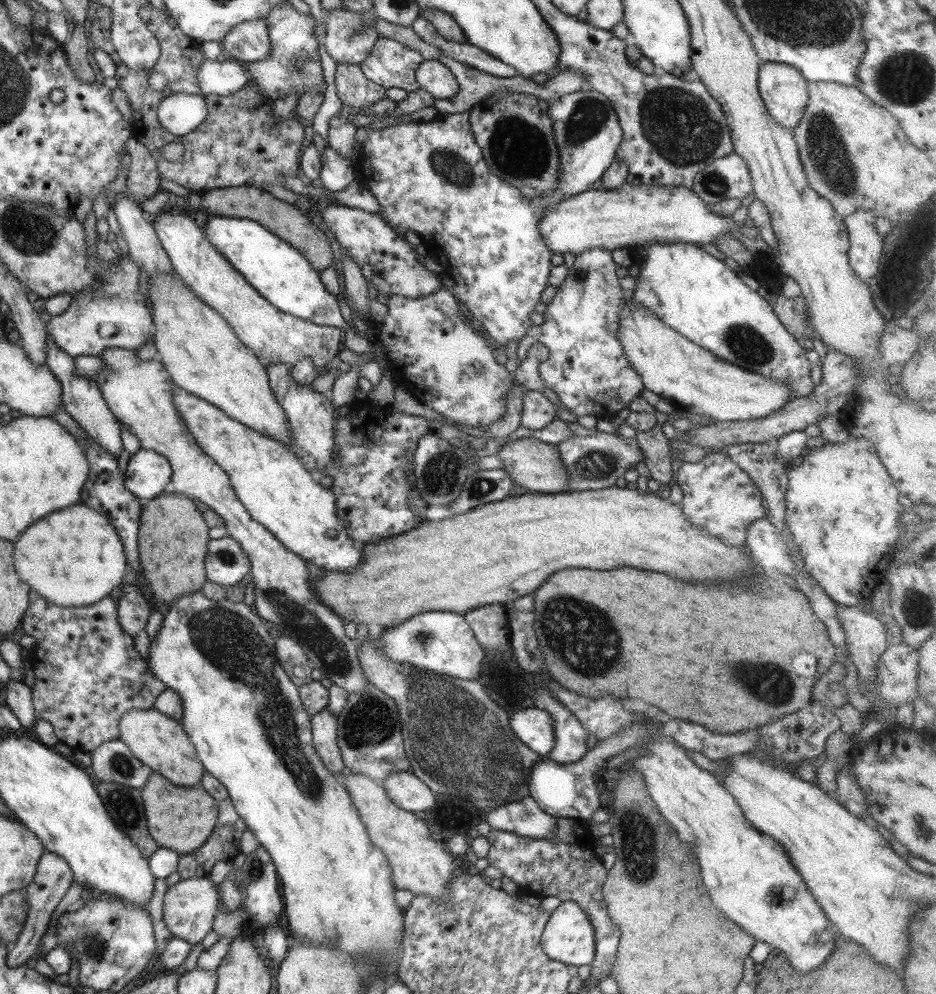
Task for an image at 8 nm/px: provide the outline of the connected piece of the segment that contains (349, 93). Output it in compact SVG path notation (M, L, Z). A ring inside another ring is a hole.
M337 63L335 83L343 105L362 114L376 101L386 97L386 88L368 80L359 65Z

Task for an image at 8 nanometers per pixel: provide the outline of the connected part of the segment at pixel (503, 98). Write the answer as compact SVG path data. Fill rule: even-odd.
M496 92L468 110L470 125L476 145L480 147L488 169L504 182L517 189L528 185L536 189L537 194L546 194L558 187L560 150L556 147L553 132L553 120L547 114L549 101L542 101L531 95L516 92Z

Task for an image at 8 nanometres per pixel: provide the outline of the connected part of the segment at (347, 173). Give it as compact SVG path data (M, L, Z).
M326 146L320 156L323 161L323 172L319 178L324 188L333 194L342 192L350 182L359 177L357 171L343 158L342 154L338 154L332 147Z

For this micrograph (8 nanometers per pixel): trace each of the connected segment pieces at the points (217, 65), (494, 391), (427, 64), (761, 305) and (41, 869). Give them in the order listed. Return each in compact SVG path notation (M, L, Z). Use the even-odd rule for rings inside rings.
M205 59L198 68L197 79L204 96L232 96L242 90L249 76L246 68L232 59L223 62Z
M446 287L438 288L430 296L413 299L402 295L388 295L388 314L378 330L378 342L382 345L386 358L390 360L389 370L396 385L406 387L426 406L433 408L450 421L464 426L486 429L492 422L500 420L506 414L506 394L515 384L510 372L495 358L496 350L472 327L466 315L460 311L458 301Z
M423 60L416 70L415 77L419 88L429 92L435 100L449 100L458 95L456 77L438 60Z
M686 244L642 247L638 250L638 258L638 281L636 289L630 294L636 306L648 308L664 324L721 359L748 372L788 383L791 386L790 398L806 398L814 393L815 384L810 379L812 364L806 359L807 350L802 348L794 335L782 325L772 304L760 296L758 291L750 289L740 279L739 274L730 269L723 260L710 256L698 245Z
M50 852L43 854L39 861L39 866L36 868L35 880L32 880L32 884L24 889L29 902L28 918L23 931L20 932L20 937L18 937L16 945L8 952L8 966L16 968L20 965L26 965L28 958L34 956L38 942L41 942L42 936L48 930L50 915L56 910L56 906L60 904L60 901L72 886L73 880L72 869L66 861Z

